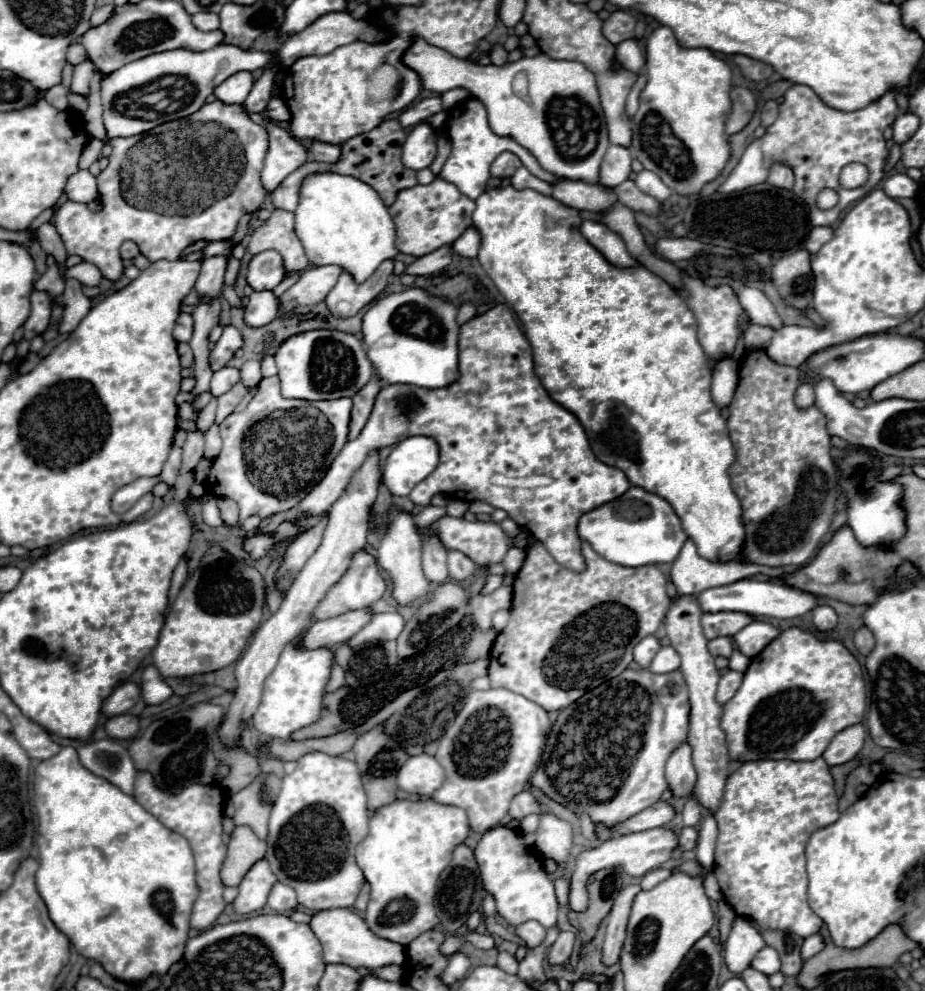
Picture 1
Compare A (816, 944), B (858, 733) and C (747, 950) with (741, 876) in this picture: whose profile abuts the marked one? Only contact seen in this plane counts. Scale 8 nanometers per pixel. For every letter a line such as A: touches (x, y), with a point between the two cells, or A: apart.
A: touches (811, 934)
B: touches (825, 761)
C: touches (745, 917)

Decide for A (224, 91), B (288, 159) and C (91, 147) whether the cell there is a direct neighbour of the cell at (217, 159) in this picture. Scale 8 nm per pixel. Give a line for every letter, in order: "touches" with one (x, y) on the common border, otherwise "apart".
A: touches (228, 103)
B: touches (267, 148)
C: touches (99, 140)

